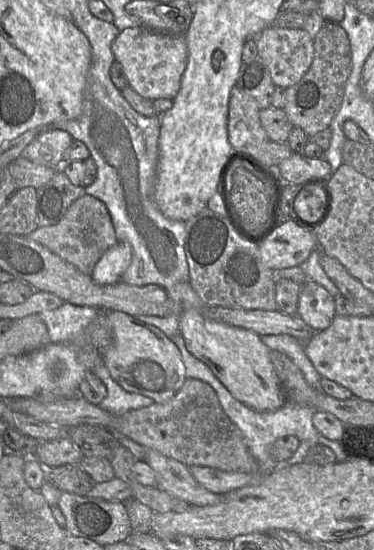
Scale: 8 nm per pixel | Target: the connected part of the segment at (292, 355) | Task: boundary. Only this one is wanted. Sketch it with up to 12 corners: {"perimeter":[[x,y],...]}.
{"perimeter":[[263,335],[271,351],[287,355],[310,386],[321,376],[305,354],[305,343],[289,335]]}

